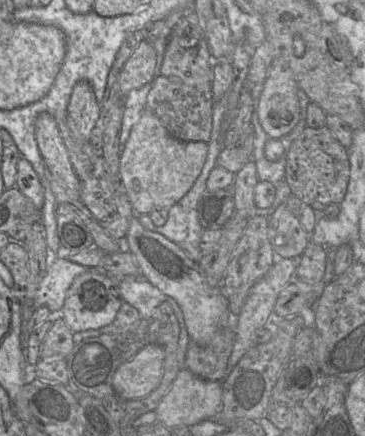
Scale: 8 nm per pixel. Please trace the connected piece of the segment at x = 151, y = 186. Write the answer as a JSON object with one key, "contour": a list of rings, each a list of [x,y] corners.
{"contour":[[[145,110],[133,127],[120,160],[121,179],[134,211],[150,214],[180,201],[201,174],[208,151],[208,142],[175,138],[155,114]]]}

